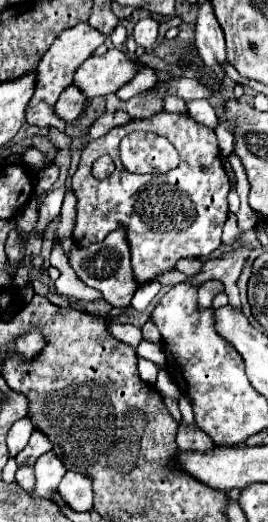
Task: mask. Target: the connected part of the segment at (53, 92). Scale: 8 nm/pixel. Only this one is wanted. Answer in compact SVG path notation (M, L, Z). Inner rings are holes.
M80 23L76 27L70 27L64 33L60 33L60 37L56 37L56 41L44 53L44 57L40 59L38 69L36 69L36 89L34 89L32 101L28 103L28 109L26 109L26 123L28 125L56 127L60 131L66 129L66 123L54 115L54 103L58 101L58 95L72 83L72 75L76 71L76 65L86 61L94 53L94 49L102 43L104 43L104 35L96 29L92 29L88 23Z

